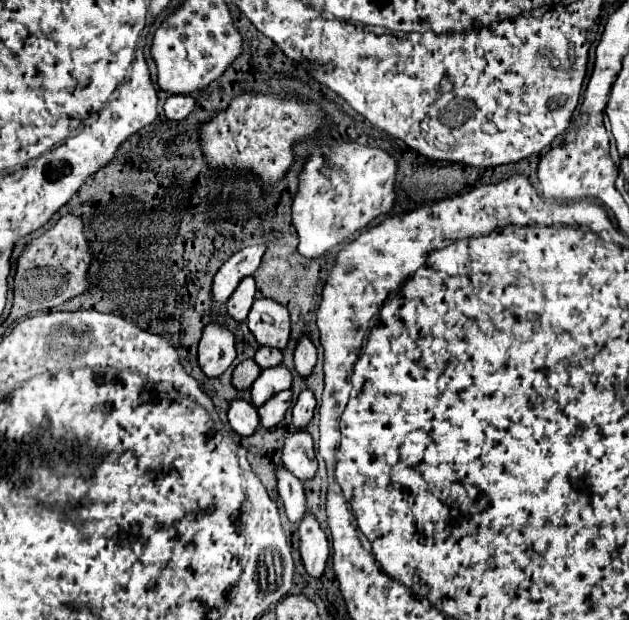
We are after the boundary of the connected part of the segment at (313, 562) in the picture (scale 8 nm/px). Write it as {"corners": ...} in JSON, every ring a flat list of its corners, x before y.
{"corners":[[309,510,299,520,299,538,301,538,299,552,301,552,303,564,313,578,319,578,325,570,325,562,329,556,329,542,325,532,319,526,319,520]]}

